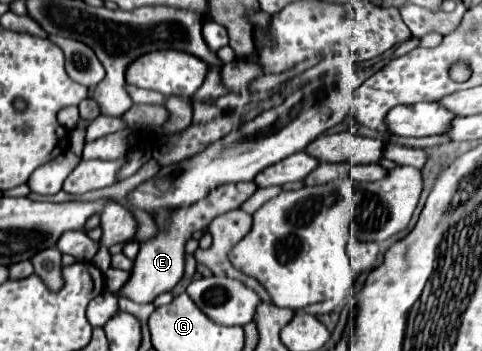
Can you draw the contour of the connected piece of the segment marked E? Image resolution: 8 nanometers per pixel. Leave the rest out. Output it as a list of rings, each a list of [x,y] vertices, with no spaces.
[[[255,182],[227,184],[227,186],[221,186],[221,188],[213,190],[199,204],[193,204],[193,206],[177,210],[177,212],[161,212],[161,214],[157,214],[155,220],[159,224],[159,234],[155,238],[151,238],[151,240],[147,240],[147,242],[141,244],[139,254],[135,258],[133,272],[131,272],[129,280],[125,282],[125,286],[119,290],[119,294],[131,298],[137,304],[151,304],[159,294],[171,292],[177,286],[177,282],[183,278],[185,242],[191,238],[191,234],[195,230],[205,230],[209,226],[209,222],[213,218],[221,216],[223,212],[239,208],[255,190],[257,190]]]

